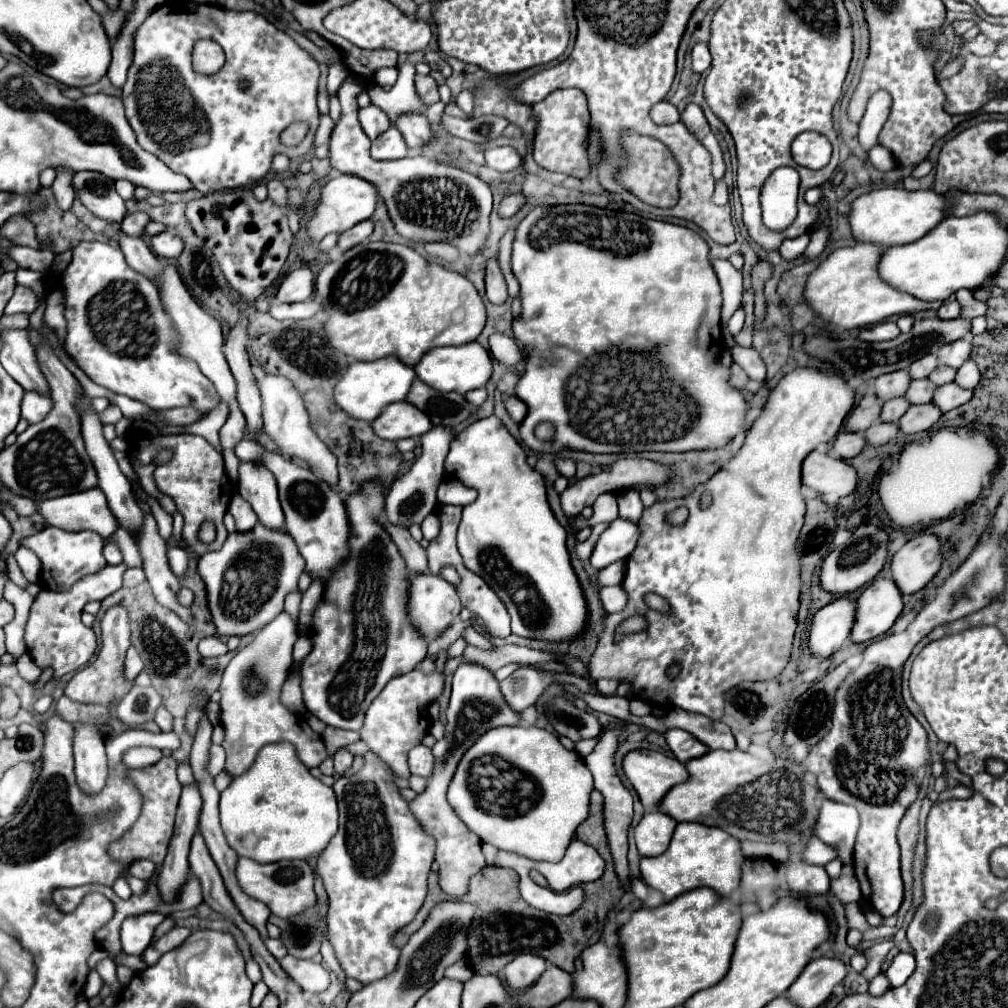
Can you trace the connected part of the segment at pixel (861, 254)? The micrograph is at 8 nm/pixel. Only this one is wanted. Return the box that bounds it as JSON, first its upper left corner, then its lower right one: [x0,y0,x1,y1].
[805,243,941,329]

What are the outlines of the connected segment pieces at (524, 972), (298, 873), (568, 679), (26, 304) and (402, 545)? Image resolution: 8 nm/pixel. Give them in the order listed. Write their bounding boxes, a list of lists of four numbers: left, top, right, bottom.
[[503,955,547,991],[237,857,315,917],[499,667,603,713],[7,285,39,315],[379,515,427,573]]

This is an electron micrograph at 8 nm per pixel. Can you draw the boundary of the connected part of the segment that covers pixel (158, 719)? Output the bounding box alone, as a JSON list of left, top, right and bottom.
[155,707,173,731]

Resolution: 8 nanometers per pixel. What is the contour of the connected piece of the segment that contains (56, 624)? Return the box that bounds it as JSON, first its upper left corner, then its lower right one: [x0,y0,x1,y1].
[25,563,127,679]

